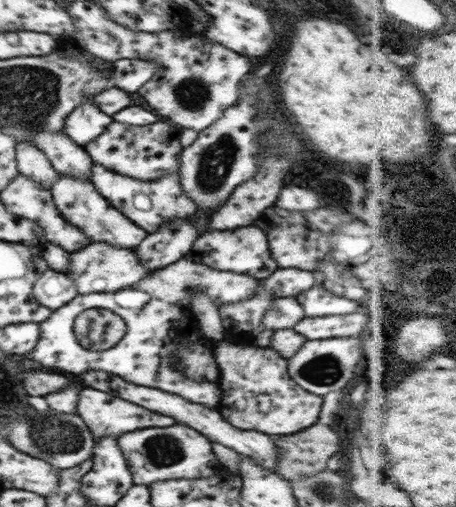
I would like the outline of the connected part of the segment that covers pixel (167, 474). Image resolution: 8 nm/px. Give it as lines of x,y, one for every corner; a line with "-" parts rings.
176,423
164,428
144,428
117,438
122,454
126,456
135,484
172,480
208,478
221,468
219,458
213,451
213,442
188,425

